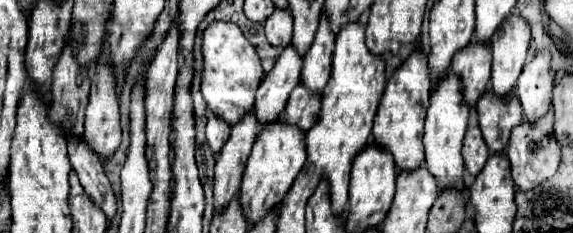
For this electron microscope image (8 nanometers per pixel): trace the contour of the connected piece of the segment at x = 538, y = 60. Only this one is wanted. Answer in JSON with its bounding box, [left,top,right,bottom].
[515,50,553,122]

